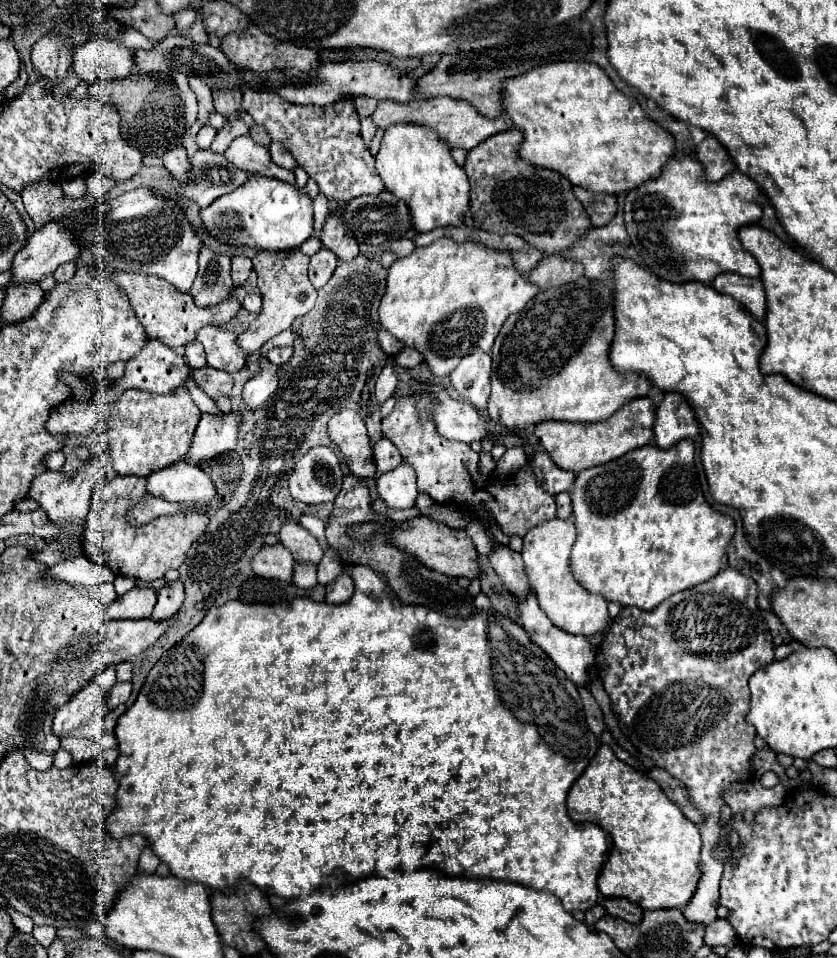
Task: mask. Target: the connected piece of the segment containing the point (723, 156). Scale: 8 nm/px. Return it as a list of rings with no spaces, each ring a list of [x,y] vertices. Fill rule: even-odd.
[[[714,136],[702,140],[696,154],[698,154],[698,160],[704,164],[704,172],[706,172],[708,180],[718,182],[736,168],[728,150]]]

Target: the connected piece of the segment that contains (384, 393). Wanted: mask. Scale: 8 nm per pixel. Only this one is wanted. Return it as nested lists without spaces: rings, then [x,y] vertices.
[[[382,370],[378,380],[376,380],[376,400],[380,404],[384,404],[384,400],[388,396],[392,396],[392,392],[396,390],[396,384],[398,384],[398,376],[394,370]]]

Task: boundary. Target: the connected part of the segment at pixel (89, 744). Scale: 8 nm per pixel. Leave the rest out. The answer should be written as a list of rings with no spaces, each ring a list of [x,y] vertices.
[[[66,736],[62,740],[62,748],[66,748],[68,752],[72,752],[76,764],[90,762],[90,760],[98,760],[98,756],[102,752],[96,742],[86,740],[86,738],[76,738],[76,736]]]

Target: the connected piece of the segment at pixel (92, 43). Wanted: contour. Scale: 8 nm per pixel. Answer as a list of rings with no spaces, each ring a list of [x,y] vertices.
[[[98,34],[92,36],[86,44],[82,44],[80,48],[76,48],[74,52],[74,70],[76,74],[86,80],[88,84],[96,82],[96,80],[114,80],[114,78],[124,78],[128,74],[132,74],[136,70],[134,64],[134,50],[126,48],[122,42],[118,40],[108,40],[106,36]]]

